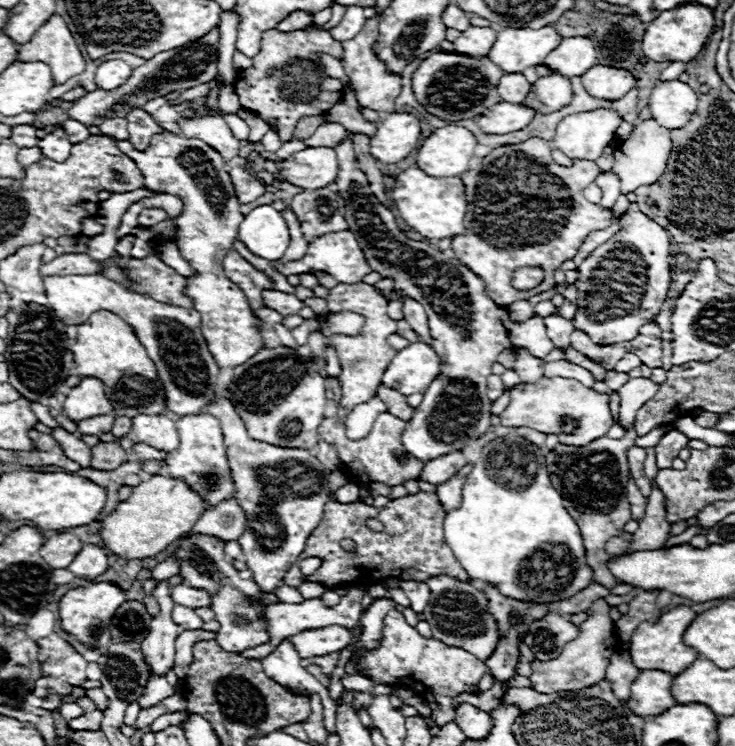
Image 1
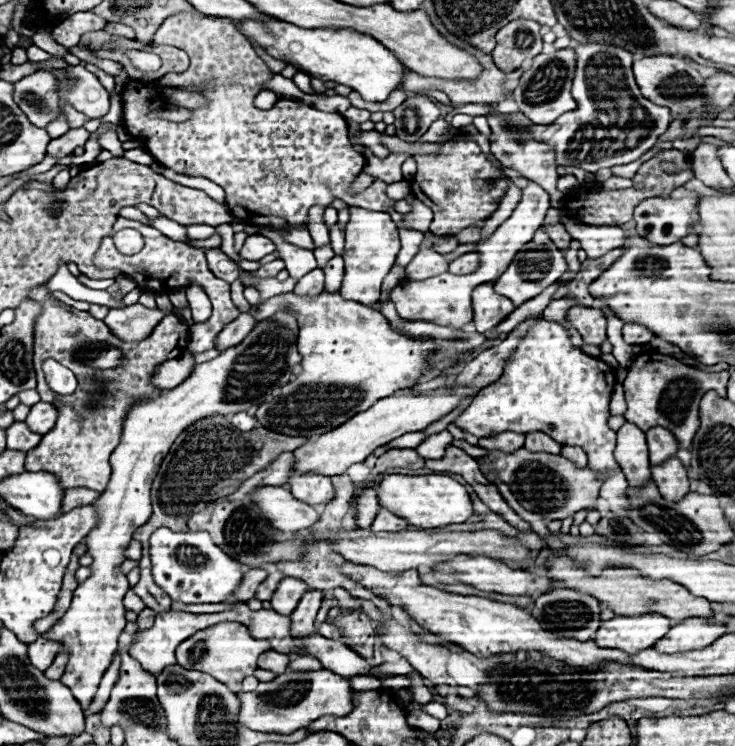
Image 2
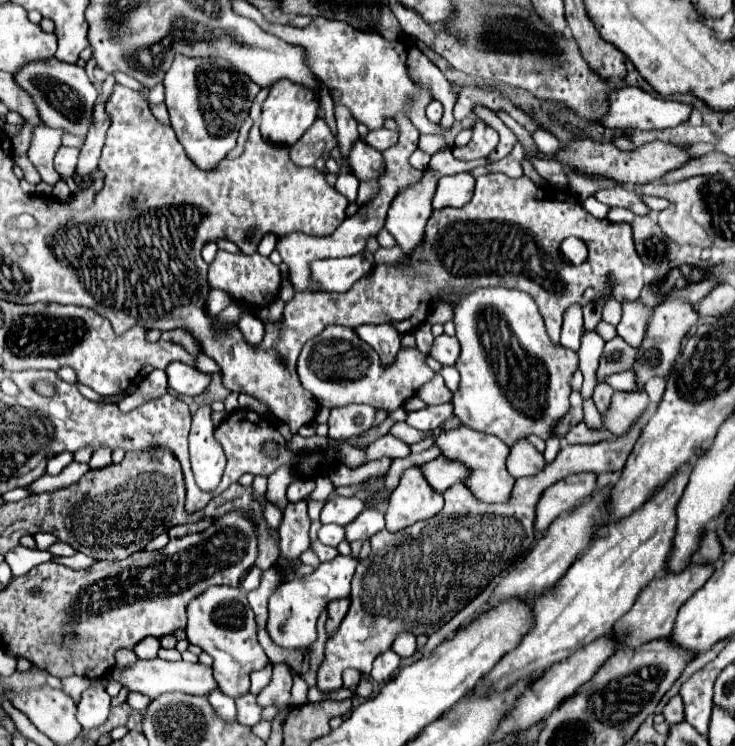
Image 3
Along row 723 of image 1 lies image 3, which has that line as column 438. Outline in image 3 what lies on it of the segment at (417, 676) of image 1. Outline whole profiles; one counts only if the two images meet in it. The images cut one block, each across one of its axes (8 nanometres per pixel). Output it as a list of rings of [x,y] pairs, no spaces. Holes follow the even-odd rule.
[[[460,426],[454,430],[440,432],[440,436],[436,438],[436,446],[440,448],[442,456],[460,460],[468,468],[468,480],[464,480],[464,484],[468,486],[472,496],[476,496],[476,500],[486,504],[504,504],[504,500],[512,498],[512,488],[516,480],[508,474],[504,464],[510,448],[500,438],[488,436],[484,432],[476,432],[468,426]]]

